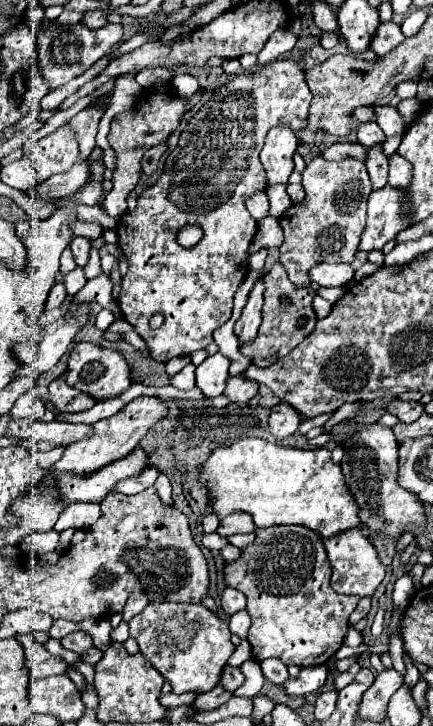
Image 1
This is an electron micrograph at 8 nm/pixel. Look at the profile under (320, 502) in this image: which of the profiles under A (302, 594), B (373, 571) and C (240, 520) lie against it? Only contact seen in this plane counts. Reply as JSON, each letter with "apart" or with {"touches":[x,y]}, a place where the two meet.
{"A":{"touches":[292,525]},"B":{"touches":[343,531]},"C":{"touches":[243,512]}}

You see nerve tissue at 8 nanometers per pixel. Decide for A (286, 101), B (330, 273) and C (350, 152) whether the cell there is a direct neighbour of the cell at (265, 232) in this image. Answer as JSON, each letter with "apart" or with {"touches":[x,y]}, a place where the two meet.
{"A":{"touches":[253,238]},"B":"apart","C":"apart"}

